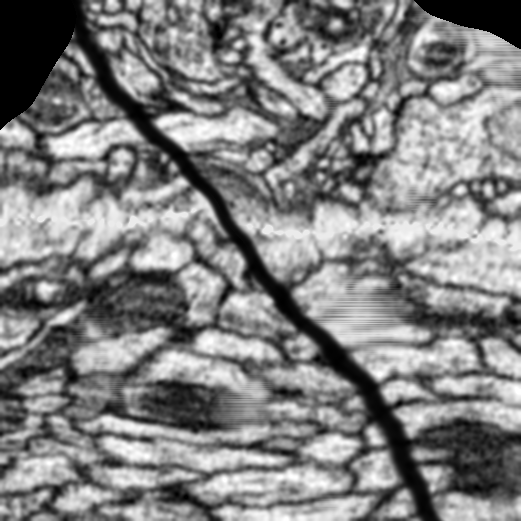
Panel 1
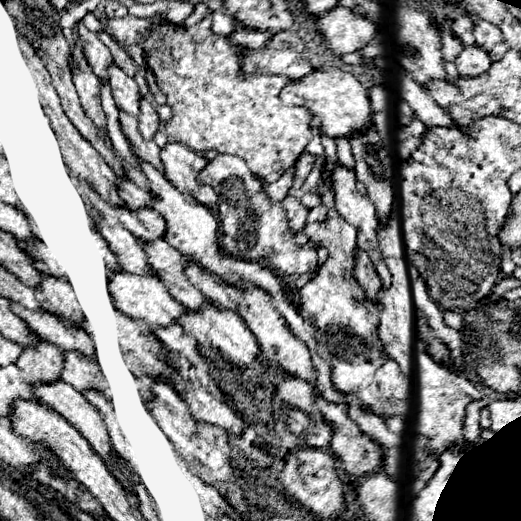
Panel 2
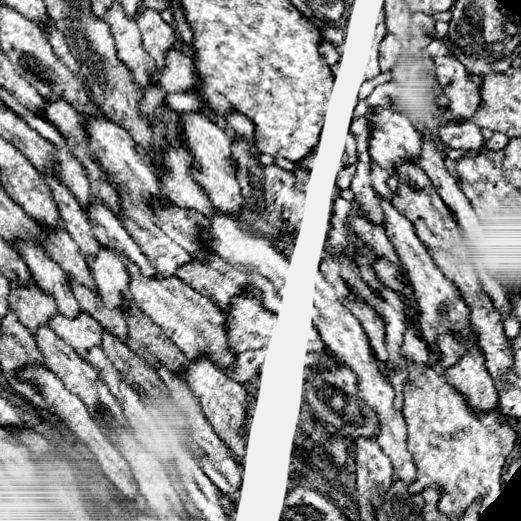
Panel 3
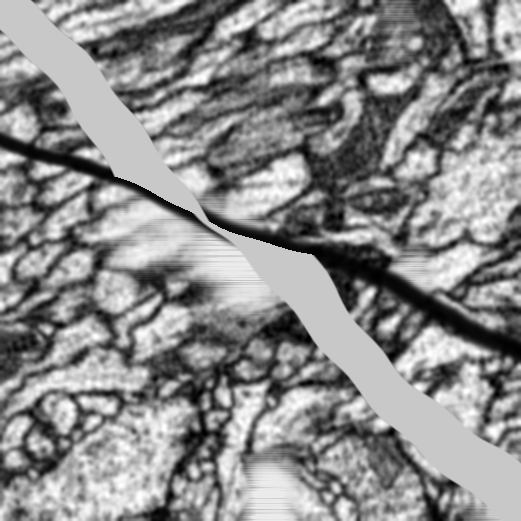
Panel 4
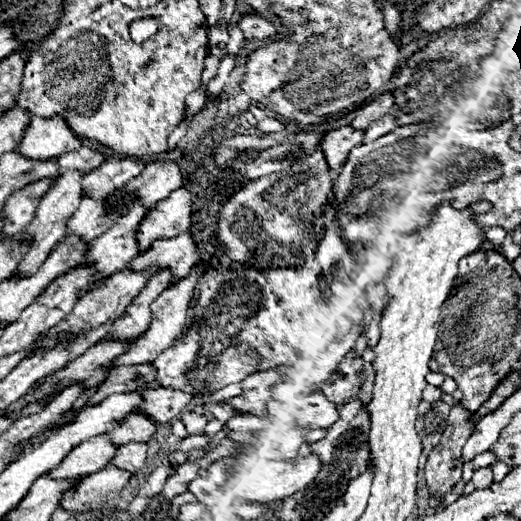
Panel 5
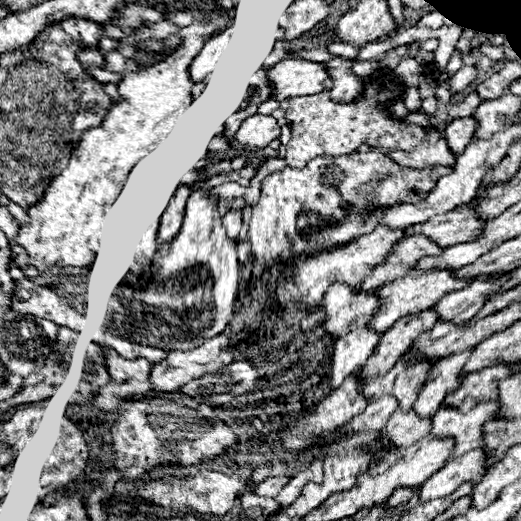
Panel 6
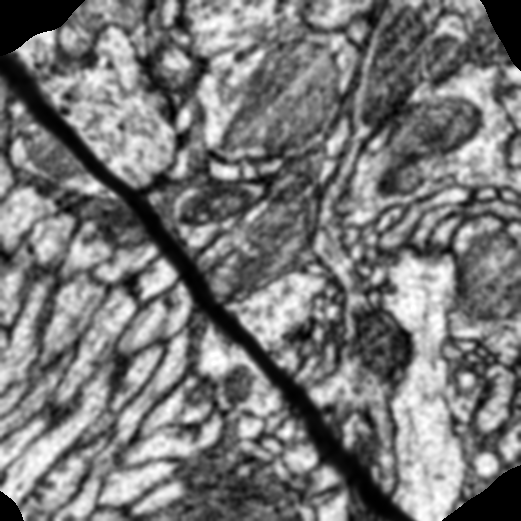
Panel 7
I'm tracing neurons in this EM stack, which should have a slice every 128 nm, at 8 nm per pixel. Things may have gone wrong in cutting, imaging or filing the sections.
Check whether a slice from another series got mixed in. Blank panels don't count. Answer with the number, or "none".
none

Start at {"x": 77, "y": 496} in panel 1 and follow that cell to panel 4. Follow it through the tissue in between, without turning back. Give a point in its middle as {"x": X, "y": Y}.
{"x": 238, "y": 22}

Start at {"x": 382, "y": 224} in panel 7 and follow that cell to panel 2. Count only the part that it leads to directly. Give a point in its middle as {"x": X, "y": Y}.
{"x": 366, "y": 274}

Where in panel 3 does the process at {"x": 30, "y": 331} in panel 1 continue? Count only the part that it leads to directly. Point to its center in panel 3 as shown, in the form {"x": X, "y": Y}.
{"x": 251, "y": 253}

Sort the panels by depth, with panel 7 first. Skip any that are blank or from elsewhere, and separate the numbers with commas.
7, 5, 6, 2, 3, 4, 1

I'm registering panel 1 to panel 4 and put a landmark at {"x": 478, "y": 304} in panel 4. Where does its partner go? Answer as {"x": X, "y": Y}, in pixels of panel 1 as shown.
{"x": 71, "y": 140}

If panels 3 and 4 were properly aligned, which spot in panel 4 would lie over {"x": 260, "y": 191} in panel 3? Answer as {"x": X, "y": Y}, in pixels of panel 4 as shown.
{"x": 176, "y": 351}

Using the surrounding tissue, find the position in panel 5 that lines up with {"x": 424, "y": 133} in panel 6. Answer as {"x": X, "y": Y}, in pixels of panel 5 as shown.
{"x": 178, "y": 416}

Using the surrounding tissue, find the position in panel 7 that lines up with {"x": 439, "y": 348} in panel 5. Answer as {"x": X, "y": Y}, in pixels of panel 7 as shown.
{"x": 458, "y": 314}

